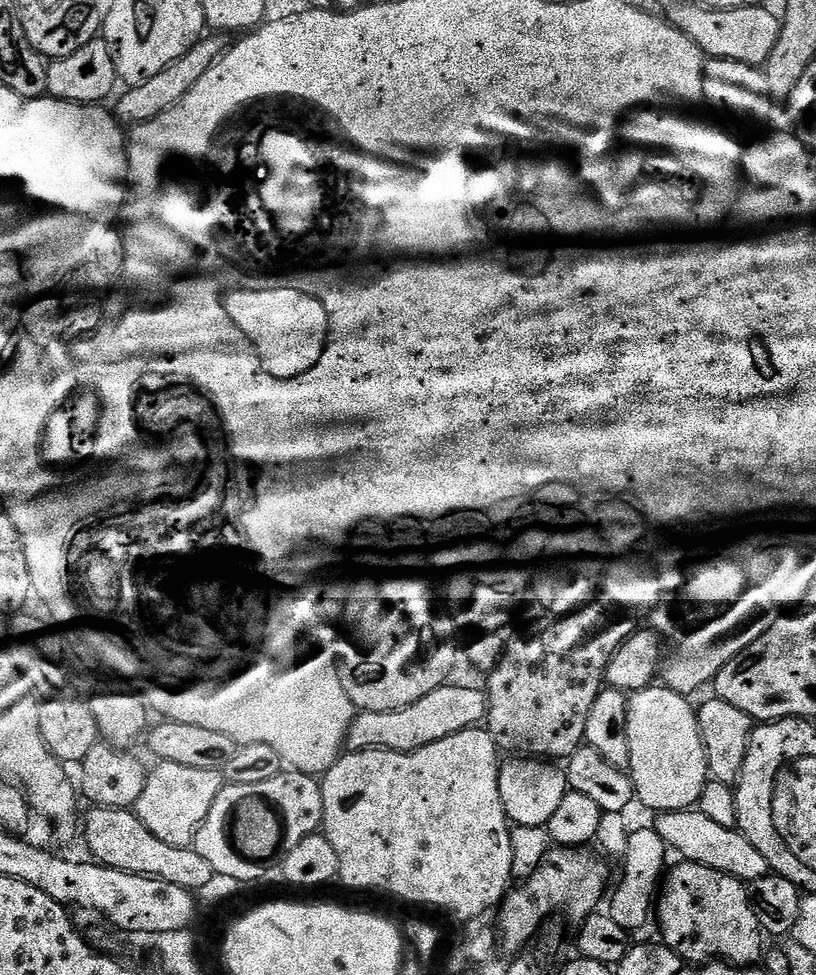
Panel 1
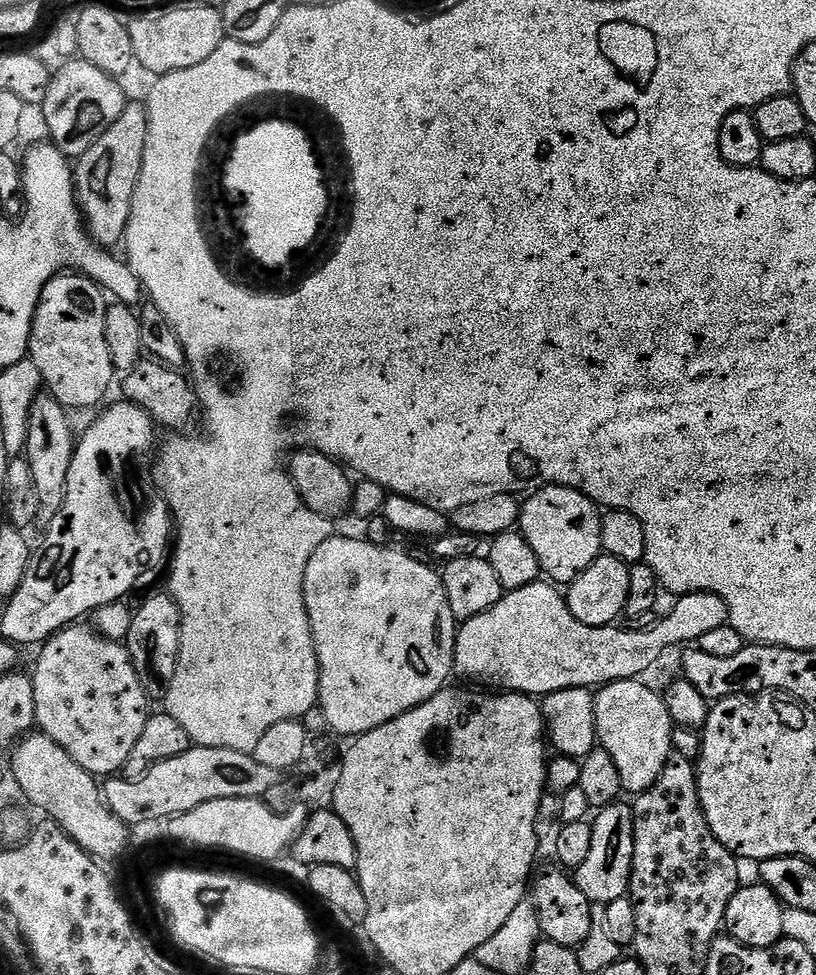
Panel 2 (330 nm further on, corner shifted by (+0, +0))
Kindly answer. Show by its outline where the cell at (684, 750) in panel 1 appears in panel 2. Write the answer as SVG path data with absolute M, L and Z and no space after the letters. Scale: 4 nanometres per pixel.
M643 679L614 681L606 684L595 693L596 703L596 738L599 747L614 758L614 766L618 766L618 778L621 789L625 793L639 794L646 792L654 782L658 782L658 774L666 766L666 762L673 754L672 731L674 725L670 718L670 710L666 710L666 702L659 691L647 688Z

